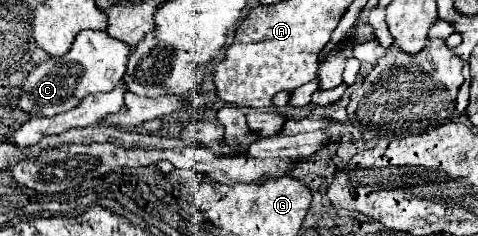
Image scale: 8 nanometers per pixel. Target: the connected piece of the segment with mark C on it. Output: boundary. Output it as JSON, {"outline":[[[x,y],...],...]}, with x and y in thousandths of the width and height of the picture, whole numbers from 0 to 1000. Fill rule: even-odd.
{"outline":[[[172,127],[151,203],[121,246],[100,246],[92,271],[75,280],[46,356],[46,407],[38,415],[38,458],[63,483],[113,492],[138,475],[180,407],[201,390],[234,381],[264,305],[264,263],[272,237],[272,195],[259,169],[234,161],[222,127]]]}

